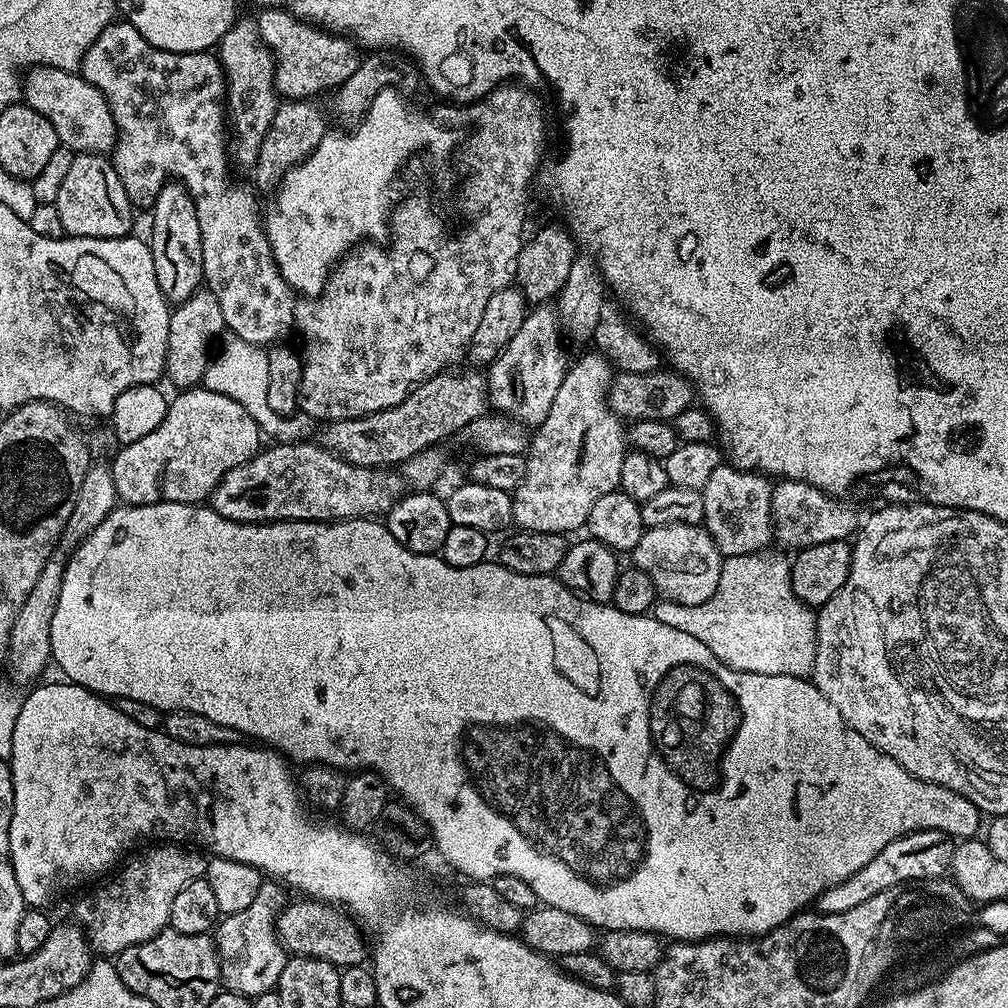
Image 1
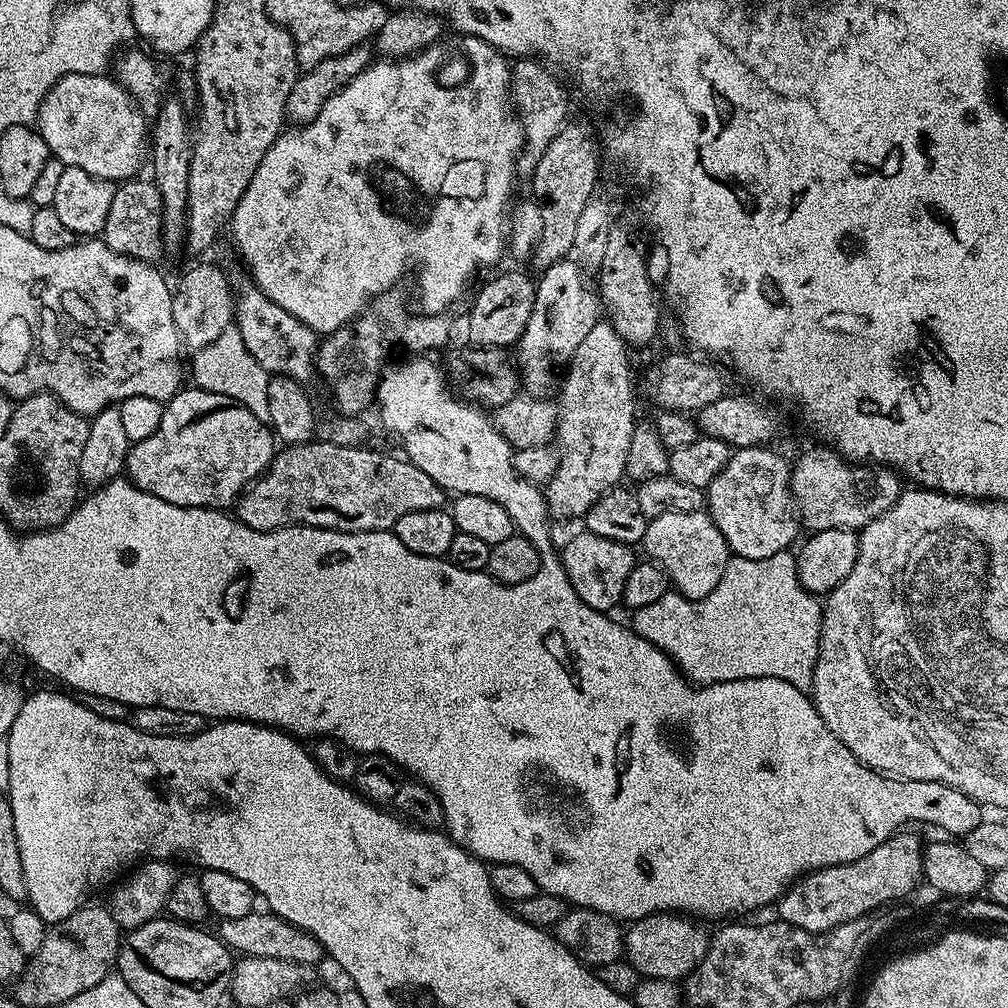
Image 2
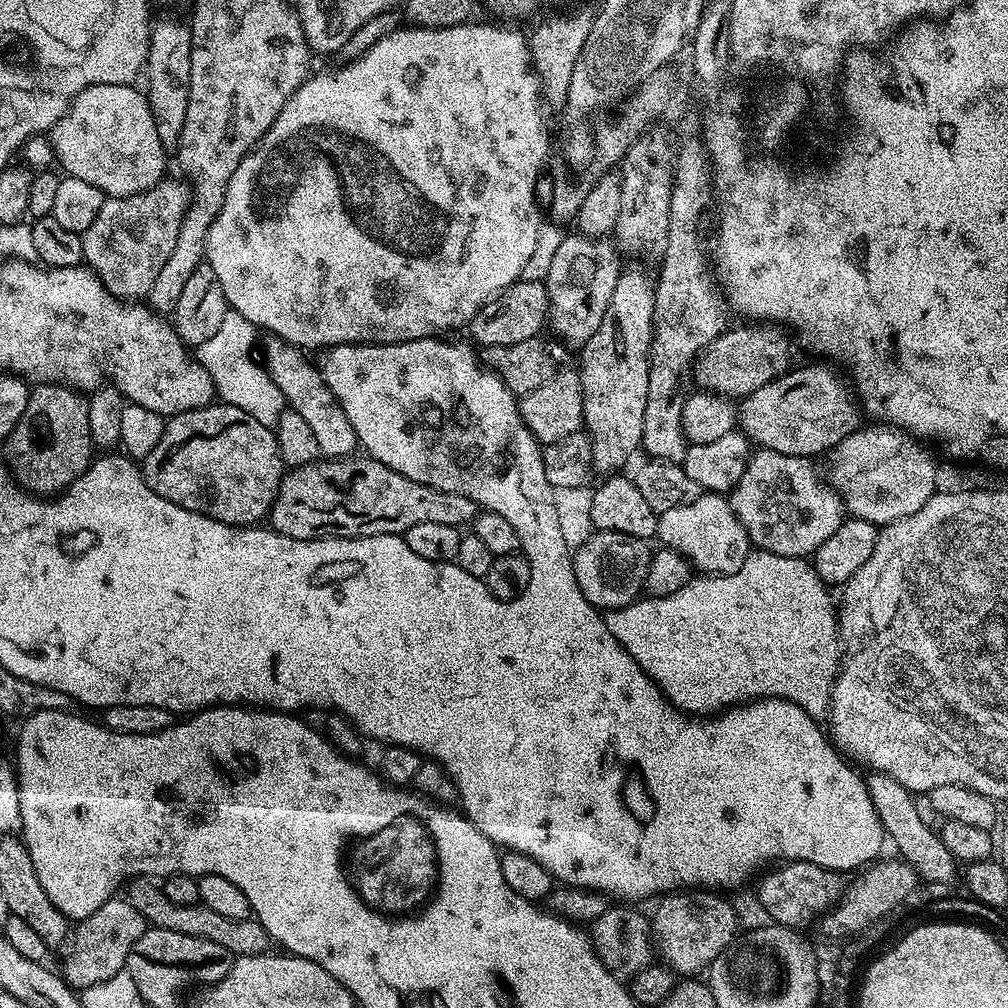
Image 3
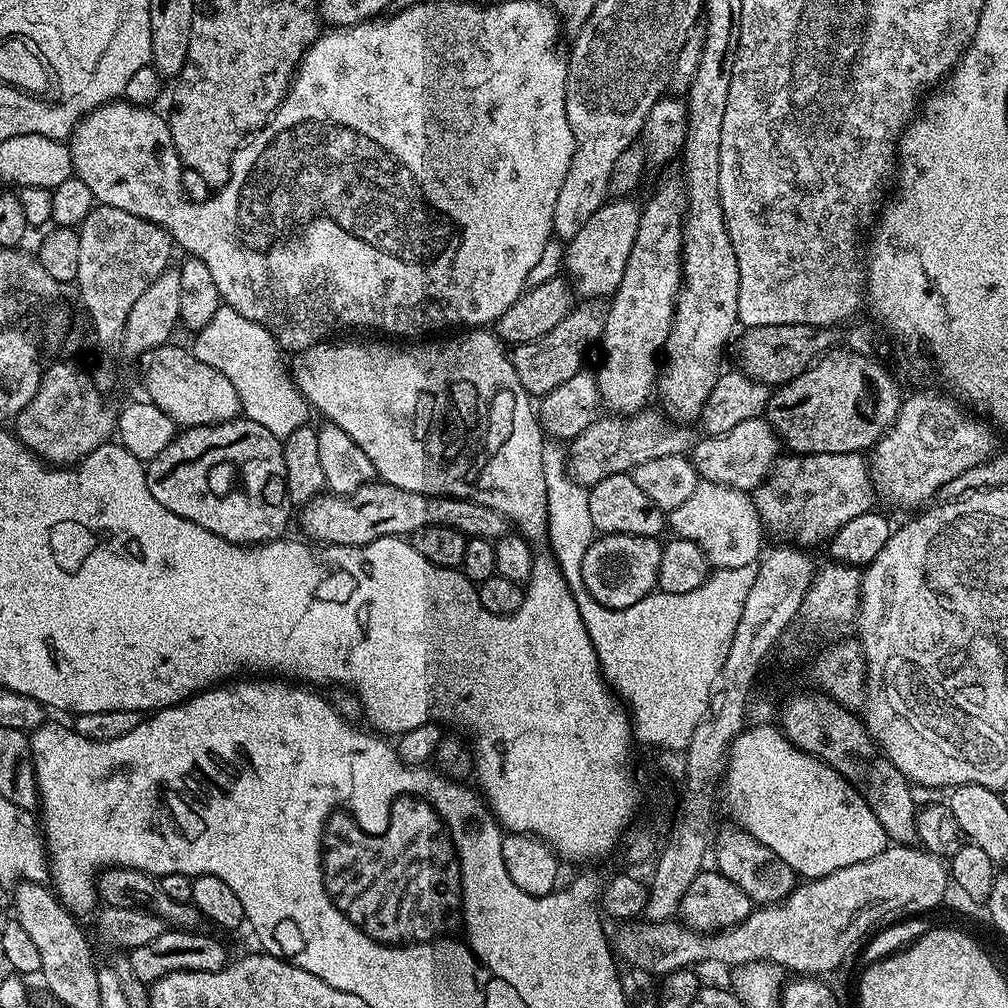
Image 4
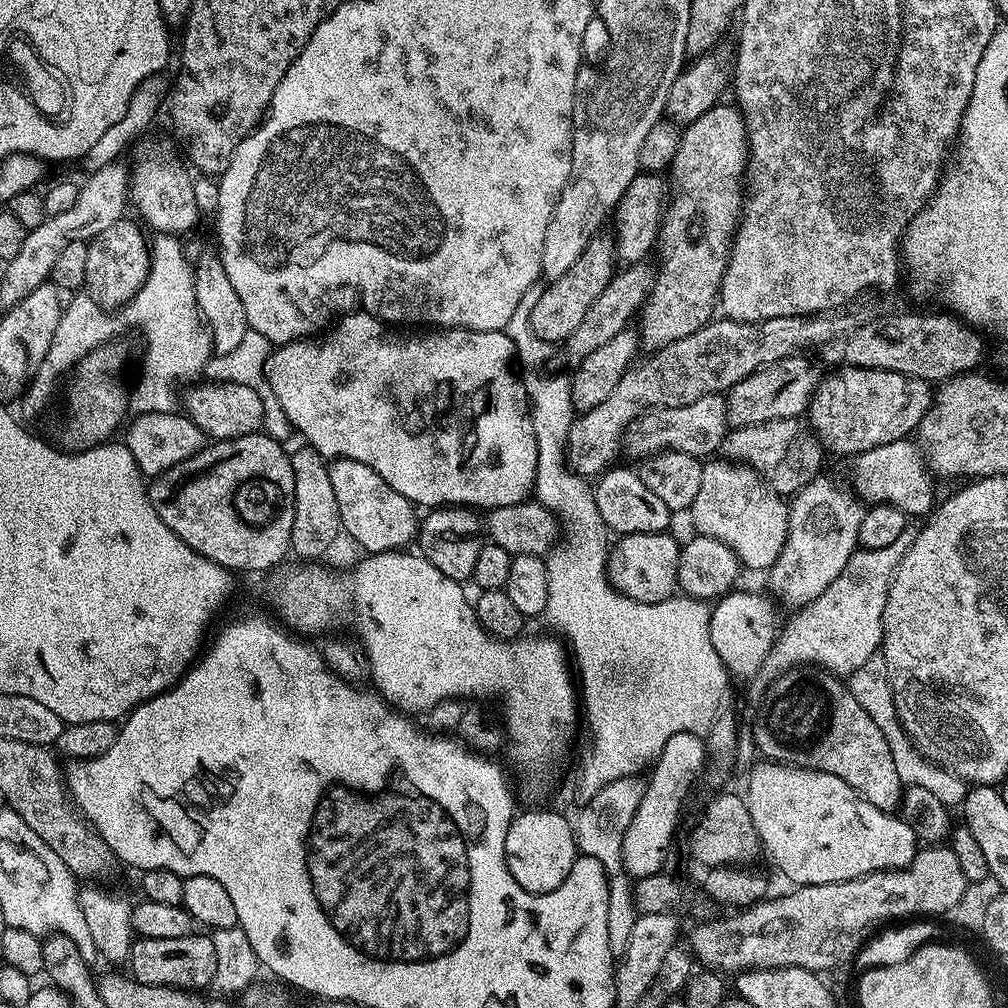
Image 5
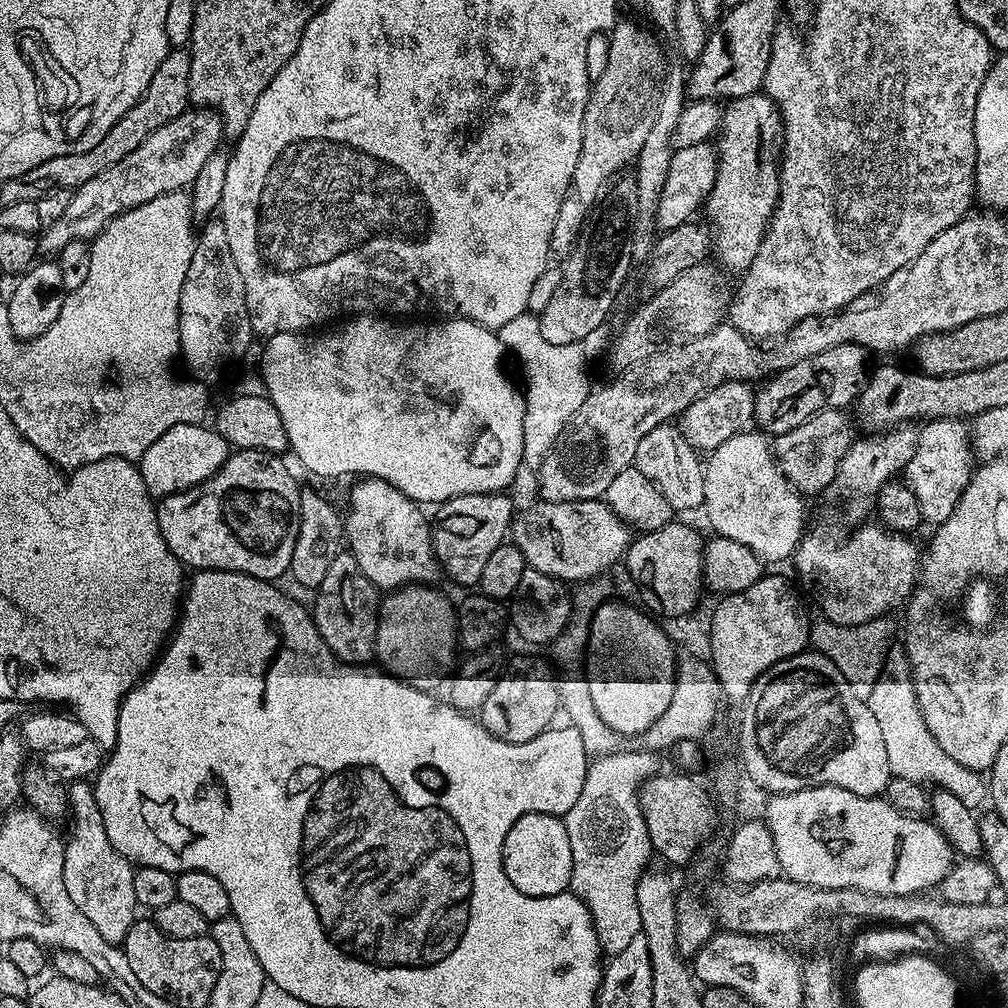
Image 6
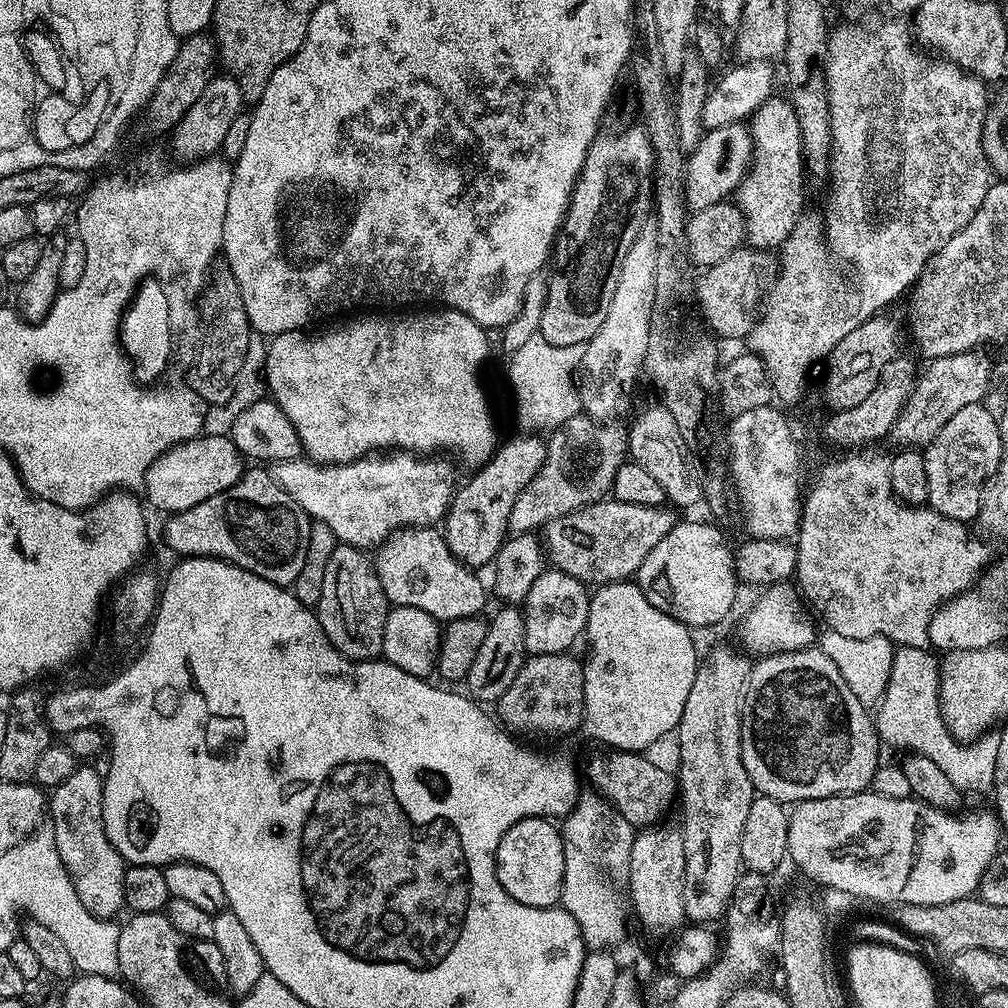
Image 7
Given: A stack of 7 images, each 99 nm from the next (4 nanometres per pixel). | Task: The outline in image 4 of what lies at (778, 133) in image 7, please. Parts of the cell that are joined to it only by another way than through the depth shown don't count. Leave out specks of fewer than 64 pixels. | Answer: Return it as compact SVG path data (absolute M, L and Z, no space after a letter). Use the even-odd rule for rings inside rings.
M679 175L664 176L656 184L648 205L643 205L640 214L638 238L634 240L634 250L626 262L626 274L622 274L622 282L618 290L612 293L604 320L602 349L604 357L600 360L600 369L595 369L600 398L605 409L613 408L613 413L621 417L632 416L636 412L649 407L654 389L658 384L658 361L661 359L664 344L672 333L672 320L676 317L676 299L680 296L680 285L684 279L682 253L684 250L684 234L682 217L686 211L684 186Z

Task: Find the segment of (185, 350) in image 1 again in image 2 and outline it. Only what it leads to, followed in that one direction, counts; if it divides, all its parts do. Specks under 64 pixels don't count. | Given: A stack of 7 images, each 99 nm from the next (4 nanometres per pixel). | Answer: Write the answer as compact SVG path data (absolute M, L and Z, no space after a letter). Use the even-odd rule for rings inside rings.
M200 264L190 269L179 286L176 286L171 310L175 328L180 331L181 345L191 353L199 351L214 342L233 323L234 300L230 280L214 264Z

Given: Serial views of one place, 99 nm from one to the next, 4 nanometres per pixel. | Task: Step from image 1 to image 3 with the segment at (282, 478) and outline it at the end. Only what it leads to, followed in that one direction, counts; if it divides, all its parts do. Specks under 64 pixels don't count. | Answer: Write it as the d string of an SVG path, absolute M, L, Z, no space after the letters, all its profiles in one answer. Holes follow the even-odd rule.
M353 454L339 460L321 458L291 469L280 482L280 492L270 513L270 527L282 536L299 540L398 536L410 530L410 526L418 526L418 522L442 522L460 528L471 525L477 515L478 505L462 494L450 494L434 490L434 486L410 482L410 478L398 474L398 470L390 470L390 466L367 454Z

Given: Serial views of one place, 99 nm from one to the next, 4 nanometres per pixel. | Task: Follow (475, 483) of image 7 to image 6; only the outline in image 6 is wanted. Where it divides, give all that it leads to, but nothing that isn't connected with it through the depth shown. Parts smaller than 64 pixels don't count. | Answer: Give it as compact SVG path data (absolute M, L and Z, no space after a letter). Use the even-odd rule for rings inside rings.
M504 492L455 496L445 500L435 512L436 520L434 516L430 524L432 545L443 575L456 584L479 585L490 554L494 554L509 535L514 515L511 498Z

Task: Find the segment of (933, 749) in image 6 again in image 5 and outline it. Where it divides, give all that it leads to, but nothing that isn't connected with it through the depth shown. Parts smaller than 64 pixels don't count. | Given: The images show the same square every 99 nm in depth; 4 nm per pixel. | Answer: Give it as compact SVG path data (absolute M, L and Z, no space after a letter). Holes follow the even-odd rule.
M869 662L865 664L859 672L853 672L850 677L850 691L862 706L862 710L866 710L866 714L870 714L870 718L874 718L878 730L882 730L882 734L886 738L886 746L890 746L890 754L894 758L894 770L898 770L898 778L900 779L901 785L923 786L926 790L930 790L930 794L934 794L934 798L938 798L938 802L949 806L955 806L955 804L956 806L963 805L970 791L969 785L961 780L955 772L929 759L929 757L917 747L912 737L905 732L903 724L900 723L900 716L896 713L896 703L892 697L892 681L888 678L888 668L886 665L883 664L883 662Z

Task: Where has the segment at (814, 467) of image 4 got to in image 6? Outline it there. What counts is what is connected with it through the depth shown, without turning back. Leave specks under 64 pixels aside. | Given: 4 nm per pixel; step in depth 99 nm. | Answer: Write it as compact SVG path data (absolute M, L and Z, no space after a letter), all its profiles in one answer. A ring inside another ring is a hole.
M932 418L919 429L914 454L902 469L902 480L910 490L914 490L920 515L927 523L929 520L932 526L939 526L946 522L946 518L950 518L950 514L954 514L954 506L958 506L966 486L972 480L972 460L974 453L970 443L970 428L963 419Z

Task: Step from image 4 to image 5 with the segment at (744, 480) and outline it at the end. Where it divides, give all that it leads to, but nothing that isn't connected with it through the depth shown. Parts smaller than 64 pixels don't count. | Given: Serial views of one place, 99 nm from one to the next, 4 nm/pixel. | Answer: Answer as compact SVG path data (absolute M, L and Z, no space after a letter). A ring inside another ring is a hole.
M800 418L792 421L772 420L769 424L732 428L728 435L724 437L722 448L723 451L729 452L725 453L733 461L748 465L749 468L753 468L755 472L759 472L765 478L770 476L769 472L774 471L777 485L793 483L794 486L805 483L805 477L809 475L808 464L818 463L820 452L822 453L819 436ZM787 456L796 463L797 474L792 473L791 468L788 466L786 462Z

